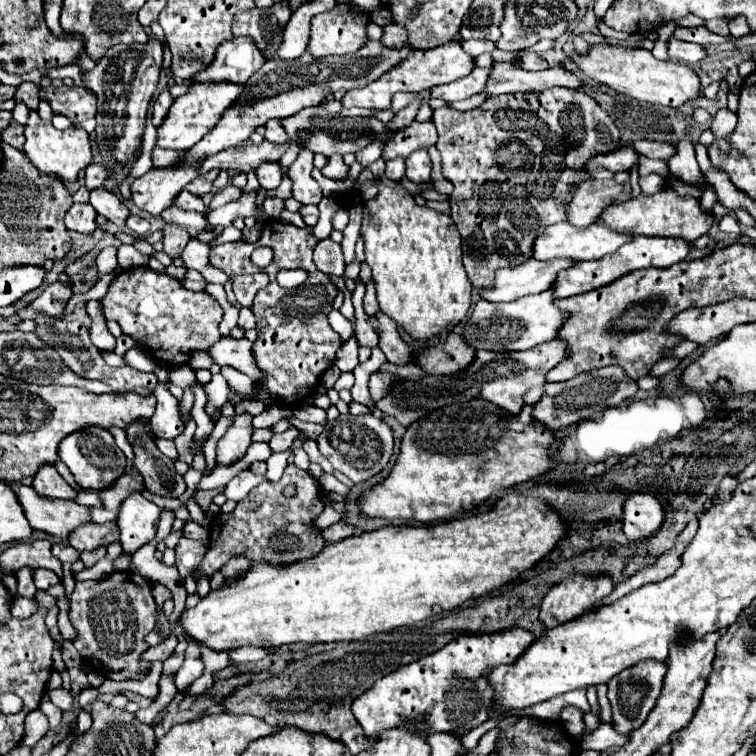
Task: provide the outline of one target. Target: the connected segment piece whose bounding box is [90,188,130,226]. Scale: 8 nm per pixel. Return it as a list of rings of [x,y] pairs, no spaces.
[[[94,188],[90,190],[90,204],[96,208],[96,212],[104,218],[108,218],[110,222],[114,222],[116,226],[124,226],[124,220],[128,218],[128,208],[124,206],[124,202],[120,202],[112,192],[104,190],[104,188]]]

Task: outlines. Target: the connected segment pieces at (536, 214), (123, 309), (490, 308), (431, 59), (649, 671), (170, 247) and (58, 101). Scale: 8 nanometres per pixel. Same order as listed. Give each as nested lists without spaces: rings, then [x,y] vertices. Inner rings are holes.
[[[568,88],[502,94],[468,112],[436,108],[432,122],[438,130],[442,174],[454,184],[450,216],[462,236],[464,268],[474,288],[488,288],[498,268],[528,260],[534,238],[546,226],[566,220],[570,188],[552,184],[552,170],[582,170],[590,156],[620,146],[618,128],[608,112],[588,94]],[[526,114],[536,120],[526,120]],[[552,152],[556,158],[546,158]]]
[[[146,266],[130,268],[120,272],[108,286],[106,296],[100,300],[102,312],[106,320],[116,320],[124,334],[132,336],[134,340],[140,338],[146,344],[146,350],[152,352],[158,364],[166,368],[176,368],[190,360],[192,350],[208,350],[218,338],[218,324],[222,320],[222,308],[220,304],[206,292],[190,292],[186,290],[178,280],[170,278],[168,274],[158,274]]]
[[[552,290],[524,296],[514,302],[486,302],[478,300],[474,306],[472,316],[464,324],[462,338],[474,350],[492,350],[492,352],[514,352],[514,350],[528,350],[542,342],[548,342],[556,336],[558,328],[566,322],[568,314],[554,306]]]
[[[448,42],[448,44],[442,44],[442,46],[432,48],[432,50],[424,50],[424,52],[412,50],[406,60],[402,60],[398,66],[384,72],[378,80],[366,84],[364,88],[348,90],[346,96],[342,98],[342,106],[344,108],[352,108],[352,106],[388,108],[392,96],[400,90],[402,92],[420,92],[424,88],[432,88],[432,86],[438,86],[438,84],[448,84],[448,82],[454,82],[454,80],[460,80],[460,78],[468,76],[472,72],[472,68],[474,68],[472,56],[468,56],[458,42]]]
[[[642,660],[636,664],[636,668],[628,668],[620,672],[620,676],[614,676],[608,682],[608,698],[612,704],[612,724],[616,732],[620,734],[630,734],[632,730],[640,728],[650,714],[650,710],[656,704],[656,698],[662,690],[662,680],[666,674],[668,666],[664,660]]]
[[[164,224],[162,226],[162,232],[164,232],[164,252],[170,256],[170,258],[178,258],[184,250],[184,246],[188,244],[190,240],[190,234],[180,228],[180,226],[174,226],[174,224]]]
[[[52,84],[48,88],[40,88],[40,98],[50,100],[52,110],[68,116],[74,124],[94,118],[96,114],[96,94],[82,86]]]

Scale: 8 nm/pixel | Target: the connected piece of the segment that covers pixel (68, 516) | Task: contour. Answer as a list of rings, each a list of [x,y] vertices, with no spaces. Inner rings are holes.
[[[10,480],[4,482],[10,484],[12,490],[16,490],[30,526],[36,530],[44,530],[66,540],[78,524],[90,520],[90,512],[86,506],[80,506],[72,500],[44,500],[44,496],[36,496],[36,490],[32,486]]]

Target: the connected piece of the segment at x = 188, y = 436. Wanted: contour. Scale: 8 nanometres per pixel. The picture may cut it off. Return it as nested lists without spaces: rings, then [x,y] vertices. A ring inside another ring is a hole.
[[[190,417],[185,426],[185,429],[181,435],[174,439],[178,451],[178,459],[190,465],[193,460],[193,456],[190,453],[189,446],[193,440],[193,436],[196,430],[196,424]]]

